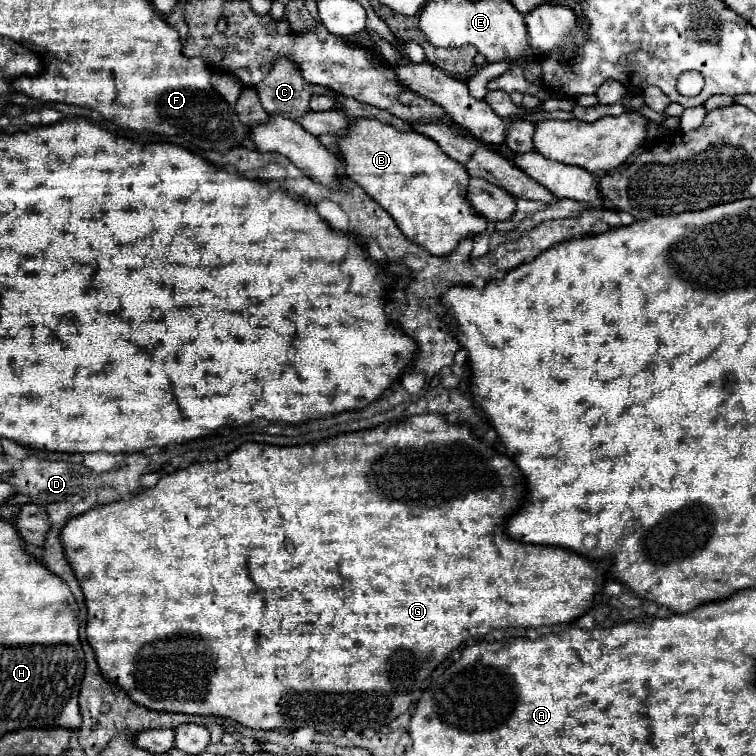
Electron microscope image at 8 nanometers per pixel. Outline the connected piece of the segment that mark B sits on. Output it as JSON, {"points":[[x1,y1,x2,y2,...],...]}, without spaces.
{"points":[[354,118,348,132,338,136,338,148,344,162,344,174,362,186,398,224,398,228,424,246,428,252,444,256,452,252,462,238,486,230,486,220,478,216,466,200,468,172,440,152,430,138,412,130,402,132,370,118]]}

